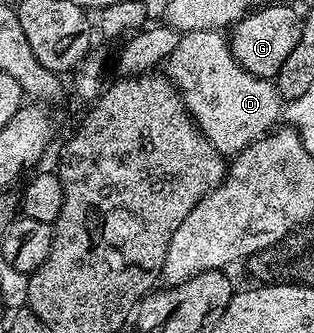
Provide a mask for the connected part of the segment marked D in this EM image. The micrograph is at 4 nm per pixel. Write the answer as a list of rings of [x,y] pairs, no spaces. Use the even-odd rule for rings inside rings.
[[[206,29],[182,34],[177,47],[173,47],[173,51],[167,56],[165,76],[179,90],[183,106],[199,126],[200,131],[209,139],[209,143],[217,147],[219,153],[224,155],[240,153],[245,147],[267,136],[280,124],[285,102],[279,96],[279,89],[275,86],[274,80],[258,77],[243,67],[234,57],[228,38],[222,32]]]

